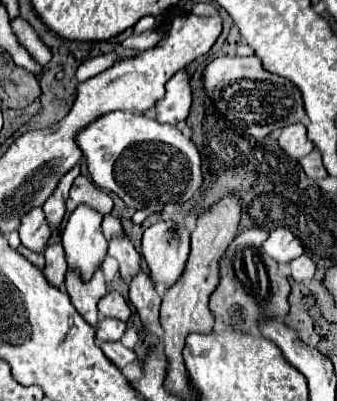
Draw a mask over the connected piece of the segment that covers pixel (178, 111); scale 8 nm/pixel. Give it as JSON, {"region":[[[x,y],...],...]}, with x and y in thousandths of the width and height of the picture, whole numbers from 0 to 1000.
{"region":[[[534,177],[493,207],[487,242],[463,252],[457,262],[463,297],[475,307],[522,312],[558,292],[564,257],[570,257],[570,237],[564,237],[564,212],[558,212],[558,187],[552,177]]]}

